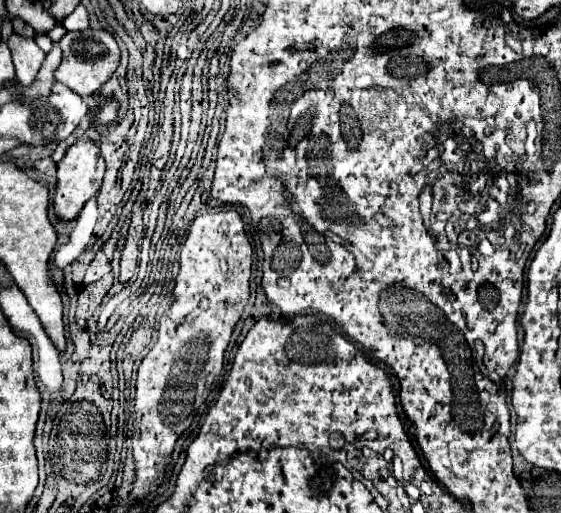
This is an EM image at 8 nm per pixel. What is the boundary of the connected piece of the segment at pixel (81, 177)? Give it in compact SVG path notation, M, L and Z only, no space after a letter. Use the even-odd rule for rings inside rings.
M82 139L74 143L62 161L56 165L56 193L54 193L54 213L62 221L72 221L78 217L82 207L98 193L102 185L102 175L104 175L104 159L100 155L100 149L94 141Z

